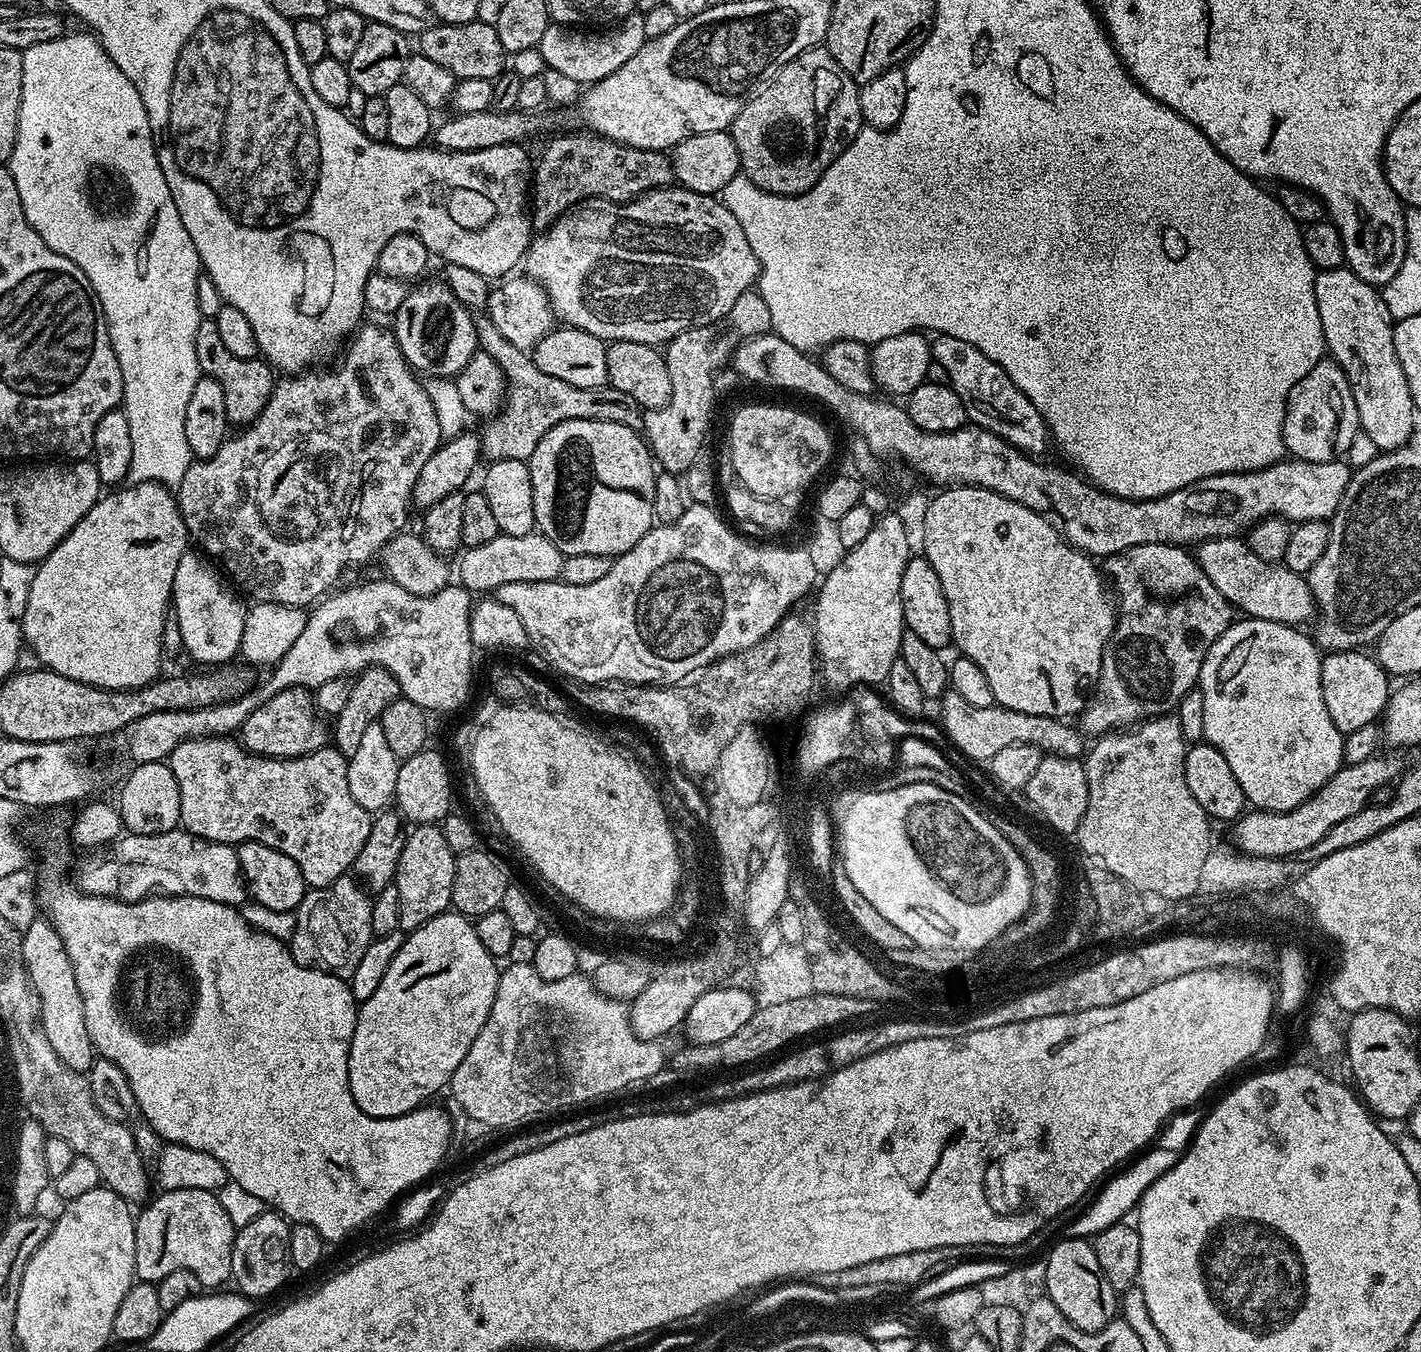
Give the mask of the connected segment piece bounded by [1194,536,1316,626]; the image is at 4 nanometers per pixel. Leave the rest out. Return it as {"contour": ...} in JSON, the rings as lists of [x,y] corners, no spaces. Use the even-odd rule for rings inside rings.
{"contour":[[[1227,536],[1203,540],[1195,549],[1194,555],[1197,564],[1210,578],[1210,582],[1214,582],[1218,594],[1222,594],[1222,598],[1226,598],[1233,609],[1240,611],[1241,608],[1245,617],[1293,626],[1304,626],[1308,619],[1308,623],[1313,619],[1316,603],[1307,579],[1301,573],[1284,567],[1283,563],[1262,559],[1258,554],[1254,554],[1254,550],[1250,550],[1250,546],[1243,539]]]}

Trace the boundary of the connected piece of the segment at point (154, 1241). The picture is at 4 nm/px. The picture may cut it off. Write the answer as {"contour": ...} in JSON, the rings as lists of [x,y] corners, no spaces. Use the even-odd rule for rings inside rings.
{"contour":[[[206,1190],[161,1191],[149,1208],[135,1217],[136,1275],[140,1282],[166,1278],[170,1270],[190,1270],[205,1290],[216,1290],[219,1284],[232,1280],[232,1251],[238,1229],[222,1210],[219,1195]]]}

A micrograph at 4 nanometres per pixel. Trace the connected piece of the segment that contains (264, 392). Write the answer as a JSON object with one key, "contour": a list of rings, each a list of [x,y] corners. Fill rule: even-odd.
{"contour":[[[201,319],[198,334],[194,334],[194,354],[198,354],[201,373],[205,376],[213,376],[222,386],[229,425],[247,426],[253,420],[257,420],[272,393],[273,369],[263,359],[247,360],[230,354],[230,350],[226,350],[222,337],[218,334],[215,319]]]}

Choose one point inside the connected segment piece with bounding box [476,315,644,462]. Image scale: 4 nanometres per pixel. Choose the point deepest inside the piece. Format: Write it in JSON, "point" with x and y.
{"point":[534,403]}

